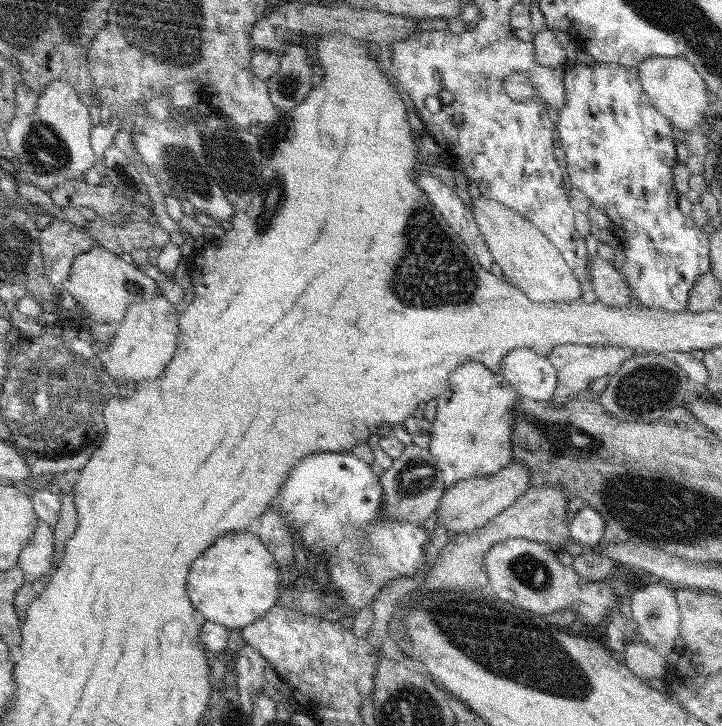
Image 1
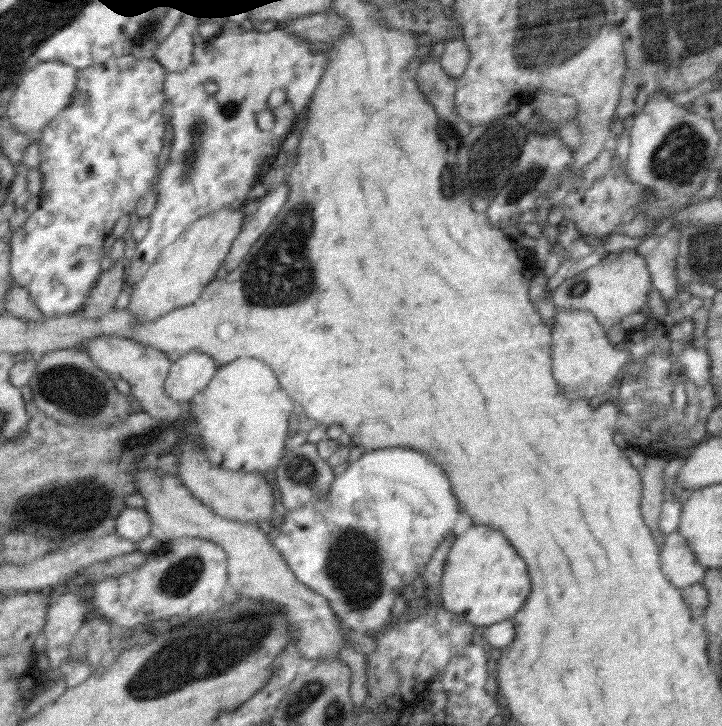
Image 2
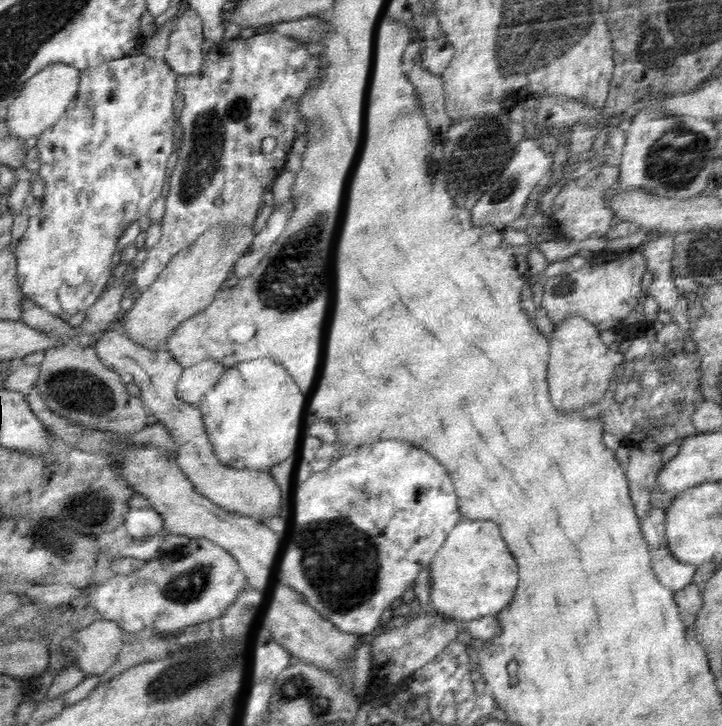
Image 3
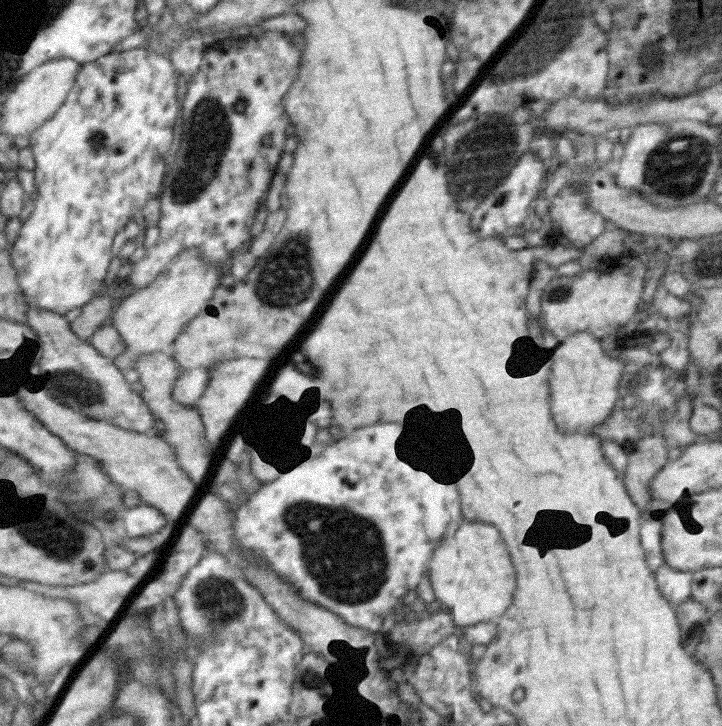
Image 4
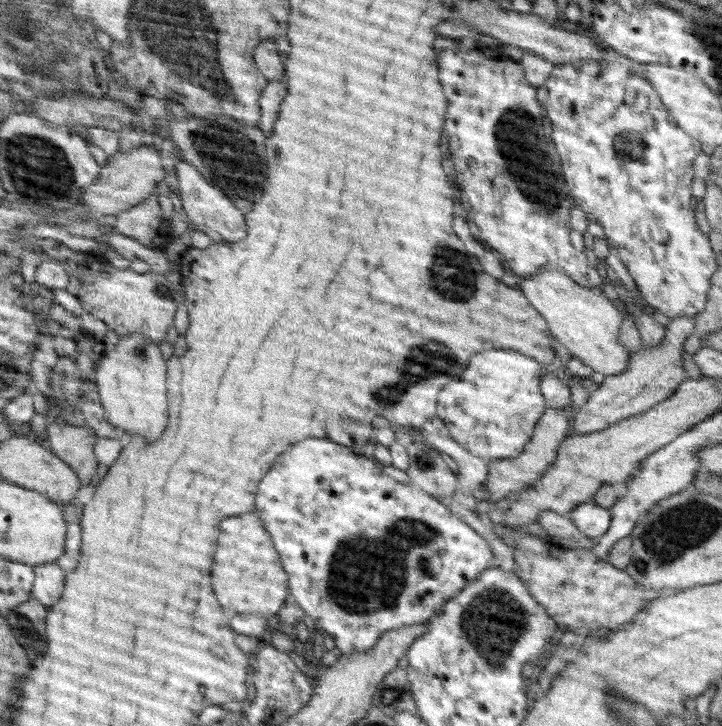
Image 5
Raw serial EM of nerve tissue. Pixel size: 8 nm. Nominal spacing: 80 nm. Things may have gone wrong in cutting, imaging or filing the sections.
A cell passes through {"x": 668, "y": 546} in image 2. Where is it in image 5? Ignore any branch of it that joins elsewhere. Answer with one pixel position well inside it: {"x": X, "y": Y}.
{"x": 50, "y": 581}

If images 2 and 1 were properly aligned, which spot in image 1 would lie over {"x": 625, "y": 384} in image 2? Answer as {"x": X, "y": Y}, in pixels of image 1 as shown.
{"x": 96, "y": 384}

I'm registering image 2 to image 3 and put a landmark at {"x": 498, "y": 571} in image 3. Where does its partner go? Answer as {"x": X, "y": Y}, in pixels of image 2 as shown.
{"x": 506, "y": 573}

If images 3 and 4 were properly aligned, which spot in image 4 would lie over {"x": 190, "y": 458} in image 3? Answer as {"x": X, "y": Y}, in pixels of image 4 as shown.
{"x": 193, "y": 458}

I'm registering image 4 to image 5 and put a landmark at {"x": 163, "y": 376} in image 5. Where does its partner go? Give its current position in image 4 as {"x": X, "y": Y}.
{"x": 553, "y": 380}

